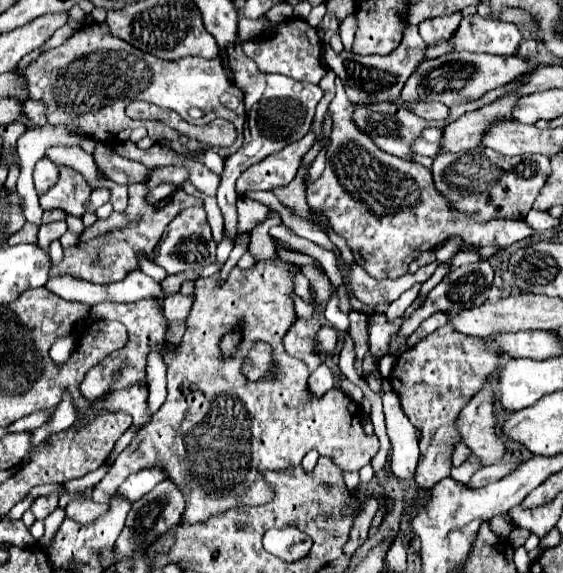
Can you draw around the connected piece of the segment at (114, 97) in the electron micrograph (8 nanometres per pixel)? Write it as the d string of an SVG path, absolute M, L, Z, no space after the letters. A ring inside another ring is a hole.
M84 24L62 46L36 58L24 70L24 76L30 82L30 92L42 90L42 100L46 102L46 118L52 126L74 126L72 130L86 134L96 142L116 144L128 140L132 128L142 124L154 142L168 142L168 146L178 154L192 156L192 152L204 148L204 144L192 142L192 138L174 132L160 120L130 120L124 114L124 108L132 100L150 100L158 108L176 110L188 124L208 124L214 118L230 120L238 134L236 140L242 140L242 126L246 120L244 98L234 82L226 78L226 70L222 68L220 58L206 60L186 56L174 62L162 60L130 46L120 38L110 36L106 24ZM192 106L204 112L202 120L188 118L188 110Z

